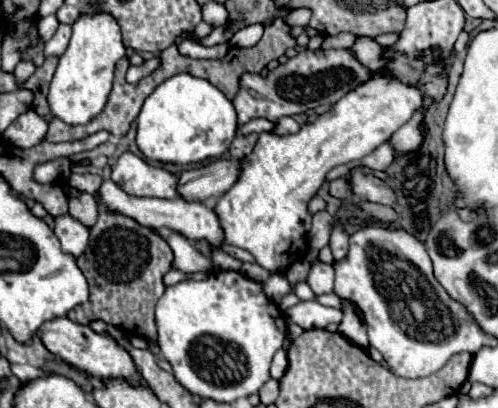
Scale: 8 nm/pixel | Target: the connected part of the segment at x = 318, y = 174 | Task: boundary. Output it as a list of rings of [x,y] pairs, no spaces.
[[[361,36],[351,50],[375,76],[347,92],[329,112],[321,114],[313,124],[305,124],[297,134],[259,134],[253,152],[239,160],[241,176],[213,206],[223,230],[223,244],[247,250],[271,274],[285,274],[293,262],[307,254],[307,234],[311,230],[307,204],[325,182],[325,174],[333,166],[371,154],[423,106],[423,96],[417,88],[407,88],[399,80],[387,80],[379,72],[383,68],[383,46]]]

